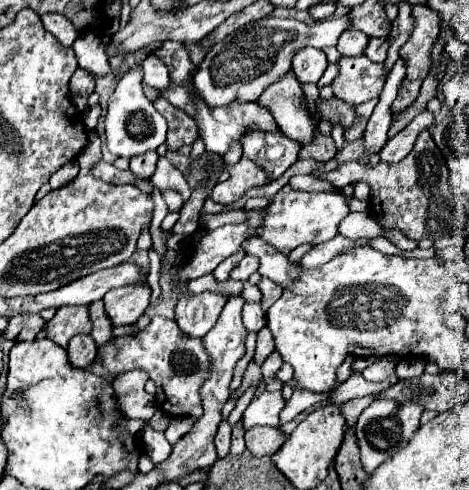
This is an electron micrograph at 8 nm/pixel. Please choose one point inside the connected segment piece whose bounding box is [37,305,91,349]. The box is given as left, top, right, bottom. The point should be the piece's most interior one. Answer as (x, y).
(69, 321)

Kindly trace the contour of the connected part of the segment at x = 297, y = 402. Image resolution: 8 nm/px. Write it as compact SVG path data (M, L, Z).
M296 388L295 393L291 397L291 401L281 411L281 421L285 421L285 423L293 421L301 411L307 411L307 409L315 407L317 403L327 401L327 395L329 395L329 391L315 393L315 391L309 391L309 389Z

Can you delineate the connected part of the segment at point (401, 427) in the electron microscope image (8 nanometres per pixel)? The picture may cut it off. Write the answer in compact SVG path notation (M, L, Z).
M375 399L361 415L355 425L355 435L361 449L361 463L367 473L375 471L381 463L385 463L393 453L409 443L413 433L419 429L419 417L425 409L417 403L395 403L393 399Z

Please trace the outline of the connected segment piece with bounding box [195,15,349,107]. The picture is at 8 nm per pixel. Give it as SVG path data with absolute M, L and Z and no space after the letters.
M341 15L341 17L331 17L313 25L305 25L297 19L277 19L277 17L263 17L259 21L247 23L243 27L239 27L239 31L233 31L231 35L227 35L223 41L219 41L203 59L203 63L199 65L199 73L195 75L195 89L201 93L201 97L205 99L205 103L209 107L221 107L227 105L233 99L239 101L257 101L259 95L271 85L275 83L281 75L285 75L291 69L291 57L303 49L303 47L331 47L337 45L339 35L349 27L349 15Z

